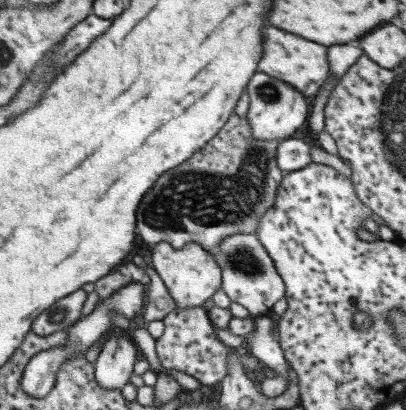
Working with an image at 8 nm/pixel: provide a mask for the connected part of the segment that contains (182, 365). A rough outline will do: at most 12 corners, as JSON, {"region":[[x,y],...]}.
{"region":[[205,307],[177,308],[156,341],[162,366],[206,386],[228,376],[232,348]]}

